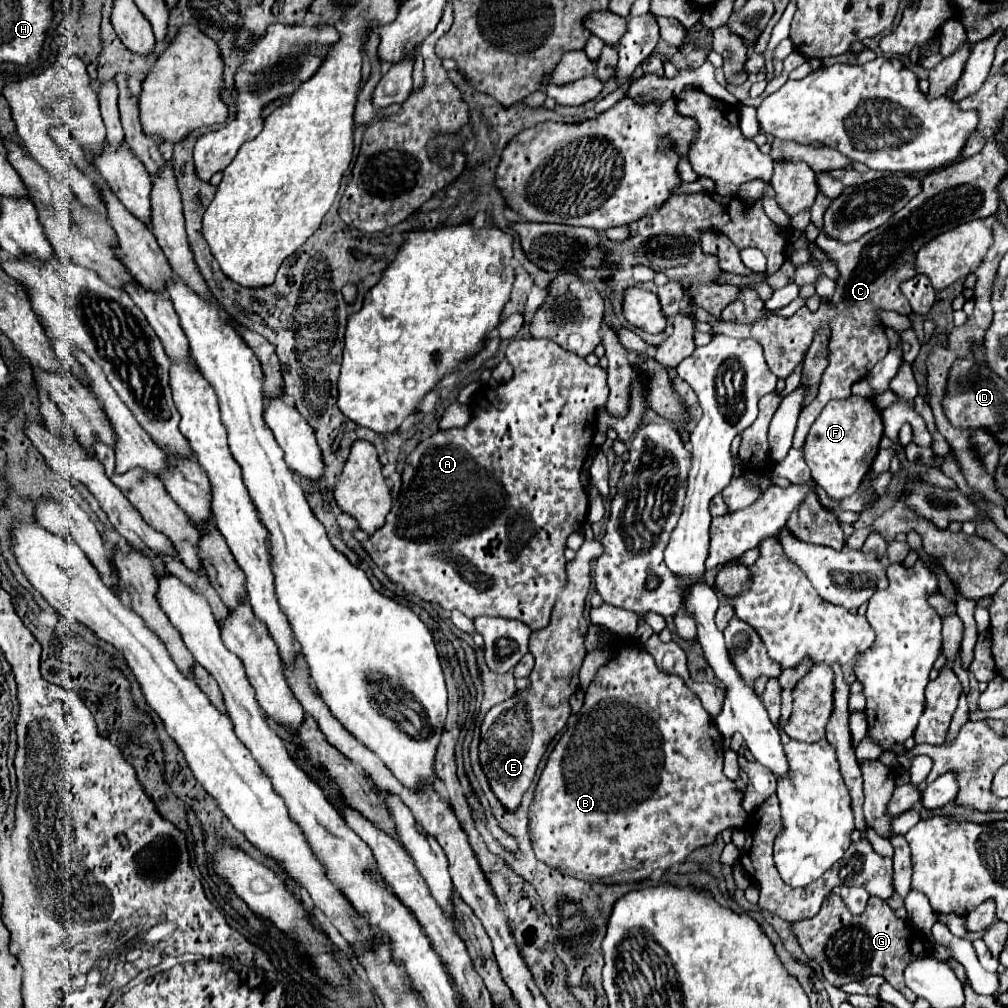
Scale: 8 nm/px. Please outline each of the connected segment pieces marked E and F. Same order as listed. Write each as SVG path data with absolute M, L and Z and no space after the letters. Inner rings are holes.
M583 542L583 546L577 550L577 556L567 562L569 582L557 596L557 602L551 612L551 622L543 630L535 630L531 634L529 650L535 656L535 668L529 676L529 688L493 706L481 724L481 766L489 778L495 796L509 810L519 806L521 796L535 778L537 766L549 742L567 724L567 718L571 714L569 698L579 688L579 668L585 660L583 634L587 632L589 622L583 616L583 606L591 584L591 562L601 552L601 542ZM541 720L545 720L547 724L543 724Z
M851 396L845 400L829 402L819 418L813 422L807 434L807 442L803 446L805 460L813 480L827 492L831 500L839 502L855 494L861 486L863 476L869 472L873 458L879 450L879 440L883 436L881 412L883 410L873 398Z

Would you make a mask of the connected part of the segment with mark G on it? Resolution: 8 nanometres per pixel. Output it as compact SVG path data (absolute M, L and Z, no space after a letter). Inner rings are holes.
M829 894L823 902L821 912L811 920L795 922L793 930L799 938L803 952L821 966L823 976L833 986L843 986L847 982L879 974L887 978L887 982L895 990L899 990L909 1002L915 1002L915 994L903 982L903 970L913 960L925 958L925 938L923 934L917 934L907 924L907 920L897 918L885 900L871 896L865 912L855 916L847 910L841 896Z

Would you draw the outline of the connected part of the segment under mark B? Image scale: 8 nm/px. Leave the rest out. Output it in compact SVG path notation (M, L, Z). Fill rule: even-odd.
M629 648L623 650L615 660L607 662L599 668L595 680L589 684L585 692L583 708L569 720L567 730L561 734L559 742L555 744L553 752L547 758L547 764L539 776L539 782L533 792L531 808L529 808L529 836L535 850L537 860L545 862L547 866L573 876L583 882L601 882L601 884L623 884L623 882L637 882L649 878L657 868L669 868L673 864L683 862L695 848L711 844L725 828L741 828L747 820L747 812L741 806L741 796L731 782L723 774L723 736L719 734L713 718L705 712L701 700L683 684L679 676L665 674L655 666L653 656L643 648Z

